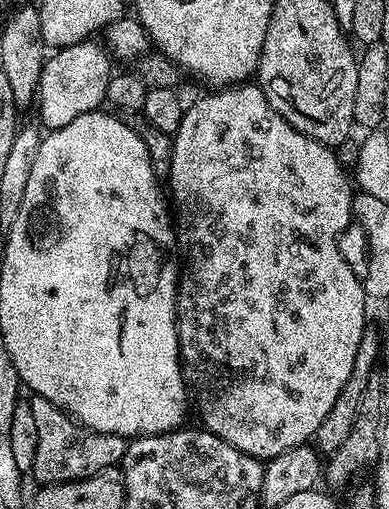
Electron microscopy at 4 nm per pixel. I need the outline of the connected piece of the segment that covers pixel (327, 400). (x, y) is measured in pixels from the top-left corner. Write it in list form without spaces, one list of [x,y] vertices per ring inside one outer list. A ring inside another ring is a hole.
[[[233,85],[228,89],[217,89],[213,95],[205,95],[198,103],[188,104],[181,116],[181,124],[176,135],[172,136],[173,152],[167,186],[173,190],[171,203],[175,208],[175,234],[183,251],[183,266],[179,271],[177,284],[177,339],[181,342],[181,362],[185,372],[185,382],[197,394],[197,411],[201,414],[204,430],[218,435],[223,441],[260,461],[274,459],[292,447],[308,444],[323,425],[323,417],[331,413],[335,397],[347,385],[351,369],[355,365],[355,353],[359,353],[359,341],[363,337],[365,303],[367,296],[362,280],[353,272],[351,264],[345,260],[337,238],[349,227],[349,219],[354,218],[354,192],[349,191],[351,179],[345,176],[334,152],[324,143],[315,141],[299,133],[267,101],[260,86]]]

